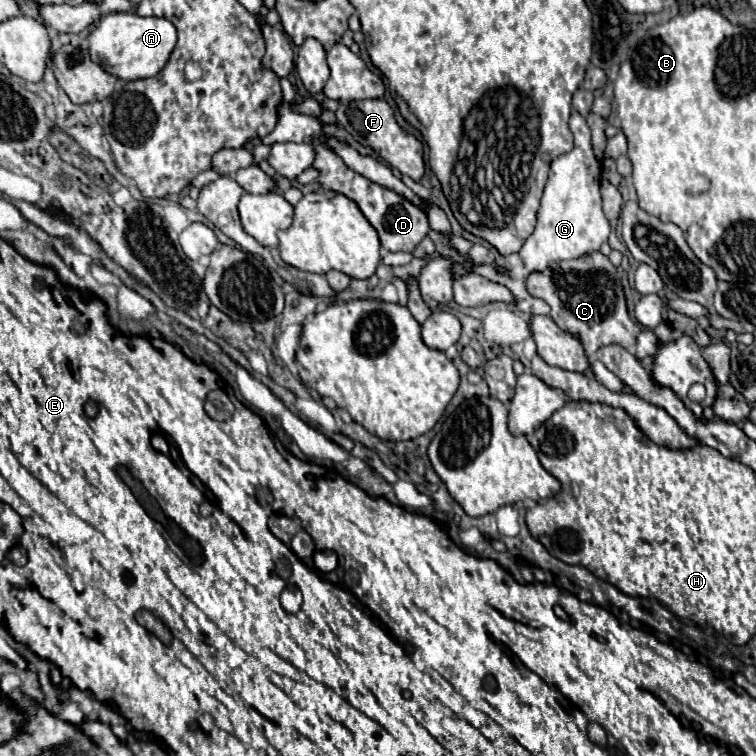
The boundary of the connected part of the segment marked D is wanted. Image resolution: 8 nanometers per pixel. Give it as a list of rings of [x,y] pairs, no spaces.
[[[314,142],[312,146],[316,150],[316,160],[314,160],[312,166],[316,170],[320,170],[318,182],[322,184],[322,188],[340,192],[340,194],[348,196],[350,200],[354,200],[358,204],[358,208],[362,210],[362,214],[368,218],[368,222],[376,228],[380,242],[386,250],[392,250],[392,252],[402,250],[402,252],[412,254],[414,248],[420,244],[420,240],[430,232],[426,212],[422,208],[418,208],[416,204],[412,204],[410,200],[406,200],[404,196],[392,192],[390,188],[384,188],[384,186],[356,174],[354,170],[350,170],[338,154],[334,154],[332,150],[328,150],[324,146],[324,142]]]

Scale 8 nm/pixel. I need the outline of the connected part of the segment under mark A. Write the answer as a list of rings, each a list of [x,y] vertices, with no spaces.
[[[118,12],[104,16],[88,36],[90,56],[106,72],[120,80],[138,80],[156,76],[168,62],[176,46],[176,28],[166,18],[142,18],[134,12]]]

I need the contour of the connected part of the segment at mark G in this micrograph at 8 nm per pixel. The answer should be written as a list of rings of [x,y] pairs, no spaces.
[[[572,110],[570,116],[570,130],[574,134],[574,148],[568,154],[554,158],[544,188],[542,204],[538,210],[536,230],[518,252],[528,272],[544,270],[552,262],[570,260],[588,252],[596,252],[600,250],[600,244],[608,240],[610,234],[610,222],[602,212],[602,198],[600,198],[602,168],[592,152],[590,128],[576,110]]]

